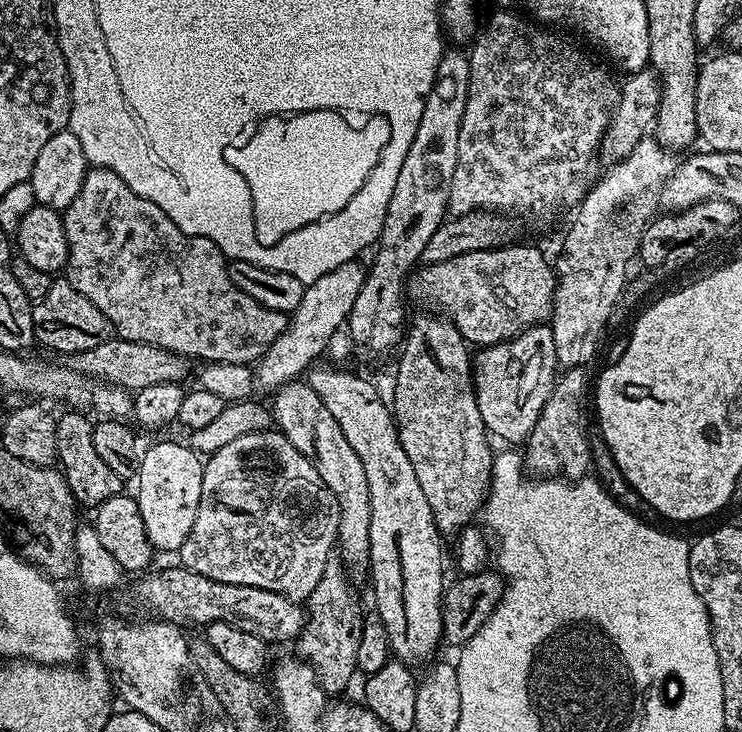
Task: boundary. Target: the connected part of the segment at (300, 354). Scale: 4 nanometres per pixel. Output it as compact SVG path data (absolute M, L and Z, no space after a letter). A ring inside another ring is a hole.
M351 260L348 263L343 263L342 266L338 268L338 270L332 270L329 274L324 274L321 278L318 278L318 281L314 283L310 283L305 285L305 290L303 292L302 300L299 302L298 306L296 307L295 312L291 313L291 316L289 317L288 321L288 327L286 330L282 332L274 340L274 342L271 344L270 347L267 348L267 352L265 355L260 356L260 359L256 361L254 367L253 367L253 376L255 378L255 386L253 388L253 391L255 393L260 394L259 392L268 392L267 394L275 393L276 389L280 386L288 383L292 379L297 379L300 375L303 375L316 361L314 361L328 346L332 336L337 332L338 328L340 329L345 325L345 322L347 321L347 318L349 316L350 310L353 309L354 301L356 298L358 298L358 292L362 288L362 284L367 276L367 271L365 268L365 265L360 264L361 261L358 260Z

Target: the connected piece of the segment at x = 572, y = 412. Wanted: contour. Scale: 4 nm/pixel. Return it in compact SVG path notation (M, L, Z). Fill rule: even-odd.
M587 367L565 369L545 397L542 414L534 430L525 441L523 461L527 471L534 476L563 474L568 480L583 479L589 472L590 444L586 436L586 392L590 390ZM589 382L589 384L588 384Z

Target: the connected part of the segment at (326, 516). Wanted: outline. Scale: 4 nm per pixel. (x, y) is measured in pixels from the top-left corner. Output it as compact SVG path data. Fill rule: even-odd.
M279 430L242 434L242 438L207 457L198 514L194 514L194 526L190 526L190 534L180 547L179 563L206 578L214 578L214 582L258 586L304 602L318 586L318 578L322 578L336 548L339 513L336 499L318 478L318 470L290 446Z

